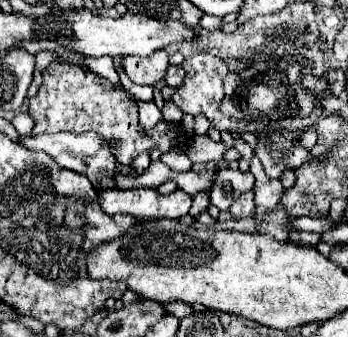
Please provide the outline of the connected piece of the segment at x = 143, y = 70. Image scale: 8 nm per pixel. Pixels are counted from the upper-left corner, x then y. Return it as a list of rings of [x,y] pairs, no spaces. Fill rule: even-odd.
[[[156,50],[156,54],[148,58],[126,56],[122,64],[124,64],[124,72],[130,76],[132,82],[142,84],[142,86],[154,86],[166,76],[168,54],[164,50]]]

